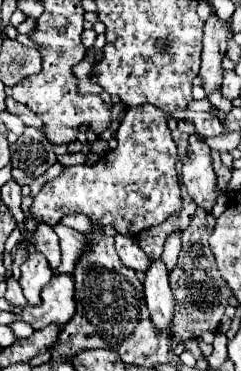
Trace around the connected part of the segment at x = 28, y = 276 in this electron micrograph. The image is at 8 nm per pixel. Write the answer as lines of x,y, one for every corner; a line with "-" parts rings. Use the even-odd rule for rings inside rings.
31,216
25,218
25,234
17,246
27,252
25,262
21,264
19,284
21,284
23,294
29,304
39,304
41,288
53,278
53,270
47,266
47,260
43,258
43,254
39,254
35,250
35,244
31,242
31,234
35,234
37,224
41,224
41,222
35,222
35,218
31,218

